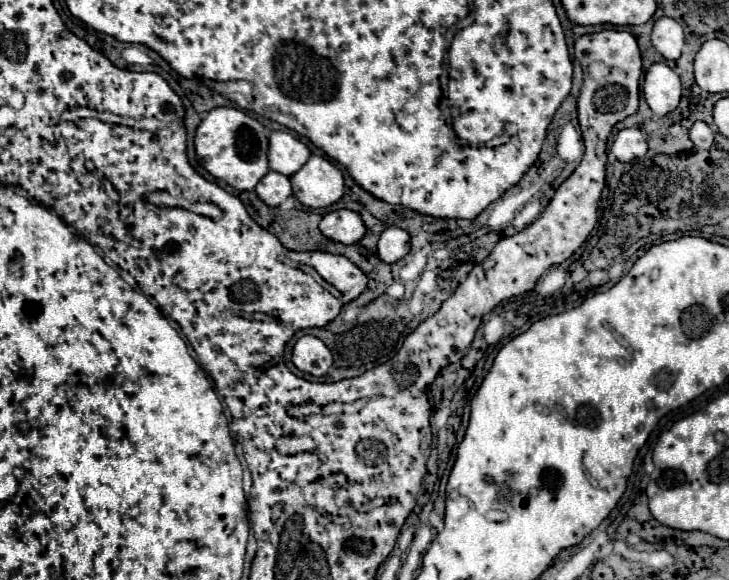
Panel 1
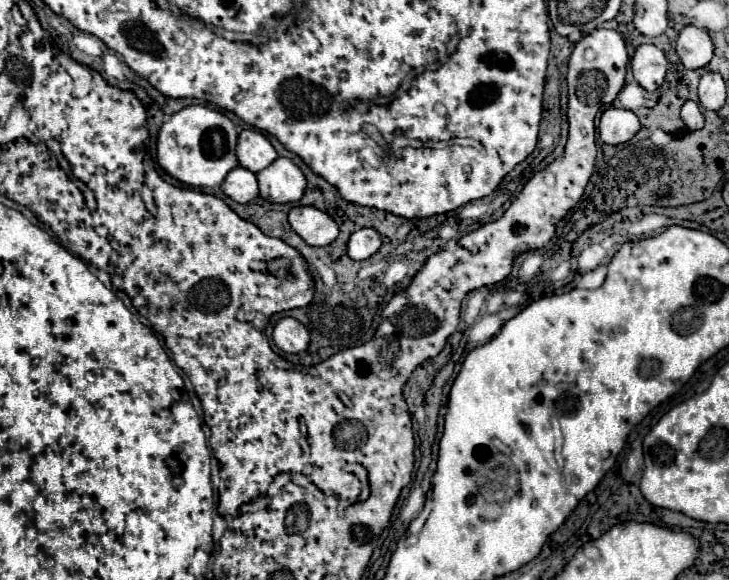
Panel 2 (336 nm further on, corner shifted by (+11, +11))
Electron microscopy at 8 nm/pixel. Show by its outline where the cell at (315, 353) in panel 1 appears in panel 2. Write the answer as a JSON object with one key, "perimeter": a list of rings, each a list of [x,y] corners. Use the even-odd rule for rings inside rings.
{"perimeter":[[[282,317],[276,323],[272,339],[284,353],[302,353],[308,349],[310,343],[310,335],[306,327],[292,317]]]}

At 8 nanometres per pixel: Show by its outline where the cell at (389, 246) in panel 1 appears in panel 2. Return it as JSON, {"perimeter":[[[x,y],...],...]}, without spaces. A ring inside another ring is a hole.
{"perimeter":[[[362,227],[362,229],[356,229],[352,233],[352,237],[348,239],[346,251],[348,251],[348,257],[352,257],[354,261],[364,261],[370,255],[374,255],[380,249],[380,245],[382,245],[382,241],[380,241],[378,231]]]}

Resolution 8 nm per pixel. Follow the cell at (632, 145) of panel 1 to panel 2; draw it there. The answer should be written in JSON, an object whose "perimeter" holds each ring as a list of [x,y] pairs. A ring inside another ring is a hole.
{"perimeter":[[[608,107],[600,117],[600,139],[608,145],[618,145],[630,141],[640,131],[638,117],[628,109]]]}

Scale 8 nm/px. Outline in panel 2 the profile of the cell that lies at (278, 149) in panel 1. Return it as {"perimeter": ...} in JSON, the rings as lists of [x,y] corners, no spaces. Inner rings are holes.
{"perimeter":[[[244,129],[238,135],[236,141],[236,159],[238,165],[258,173],[262,169],[266,169],[274,159],[276,159],[276,151],[272,147],[272,143],[268,141],[268,137],[264,137],[262,133],[254,131],[254,129]]]}

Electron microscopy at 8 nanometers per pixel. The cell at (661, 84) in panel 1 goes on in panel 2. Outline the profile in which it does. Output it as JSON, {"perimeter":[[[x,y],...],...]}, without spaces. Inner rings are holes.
{"perimeter":[[[640,45],[630,61],[634,79],[646,89],[646,91],[656,91],[666,75],[668,61],[664,53],[656,45]]]}

